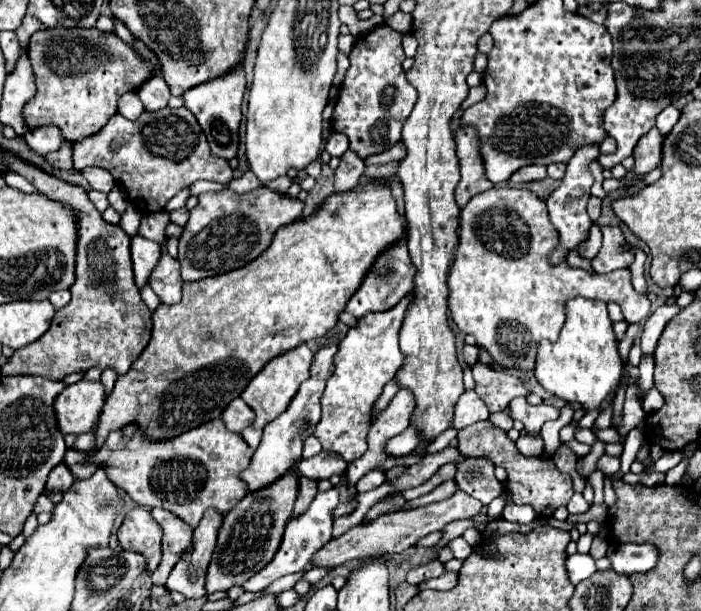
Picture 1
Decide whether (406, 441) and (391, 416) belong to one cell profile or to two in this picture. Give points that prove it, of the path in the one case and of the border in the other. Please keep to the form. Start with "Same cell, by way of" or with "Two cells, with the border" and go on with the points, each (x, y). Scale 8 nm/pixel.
Two cells, with the border (389, 458), (386, 454), (383, 454), (383, 444), (386, 444), (386, 441), (392, 439), (392, 437), (402, 433), (411, 424)

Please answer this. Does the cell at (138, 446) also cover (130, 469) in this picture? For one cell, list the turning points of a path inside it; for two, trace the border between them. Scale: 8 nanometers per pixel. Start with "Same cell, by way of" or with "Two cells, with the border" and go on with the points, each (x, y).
Same cell, by way of (133, 457)

